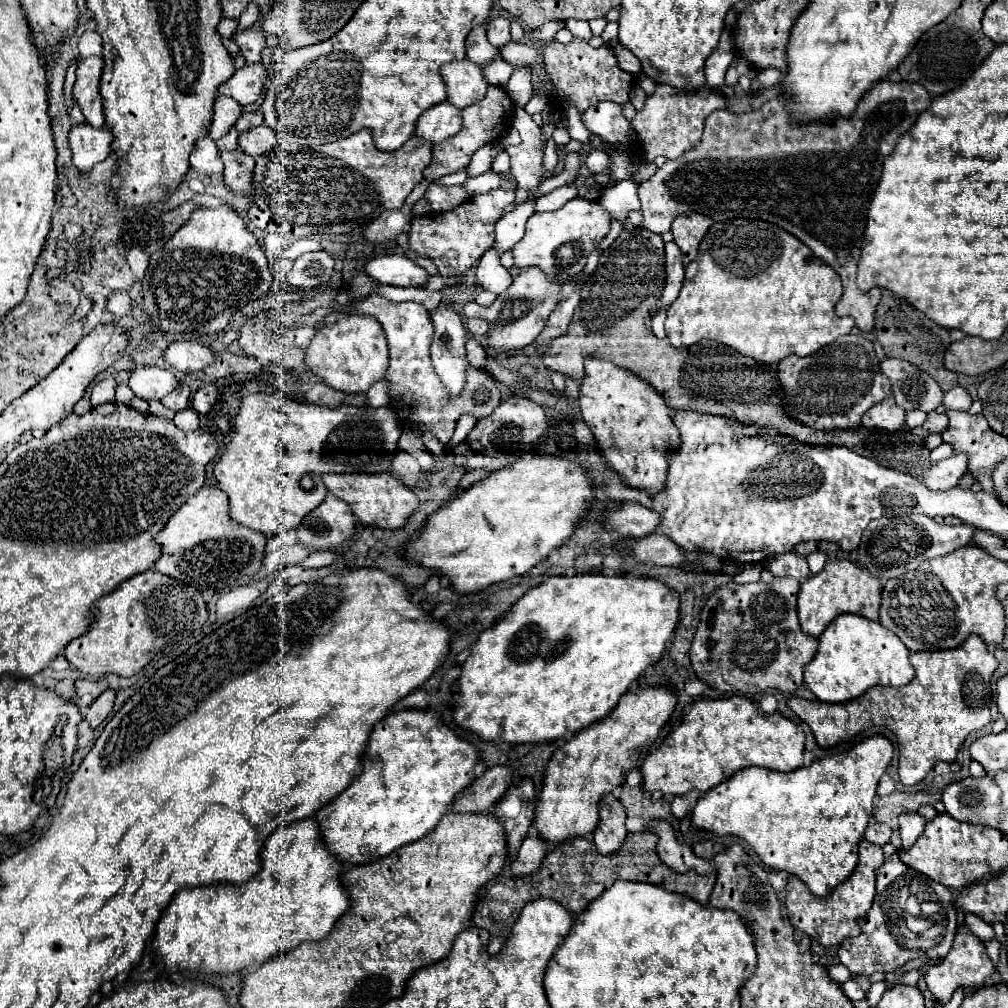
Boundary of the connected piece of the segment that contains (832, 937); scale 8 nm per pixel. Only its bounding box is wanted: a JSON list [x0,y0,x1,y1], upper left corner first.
[787,840,885,946]

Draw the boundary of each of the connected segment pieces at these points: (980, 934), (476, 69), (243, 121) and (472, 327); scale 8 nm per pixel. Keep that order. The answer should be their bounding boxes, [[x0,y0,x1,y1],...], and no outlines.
[[965,913,995,941],[441,60,489,108],[235,112,263,134],[465,318,489,338]]

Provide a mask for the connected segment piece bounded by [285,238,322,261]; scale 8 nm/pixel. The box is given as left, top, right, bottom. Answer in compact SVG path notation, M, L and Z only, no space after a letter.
M310 238L296 240L292 245L285 249L285 257L294 261L298 256L321 250L321 244Z

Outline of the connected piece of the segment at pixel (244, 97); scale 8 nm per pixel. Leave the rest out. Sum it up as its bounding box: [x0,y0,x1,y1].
[219,64,265,106]

